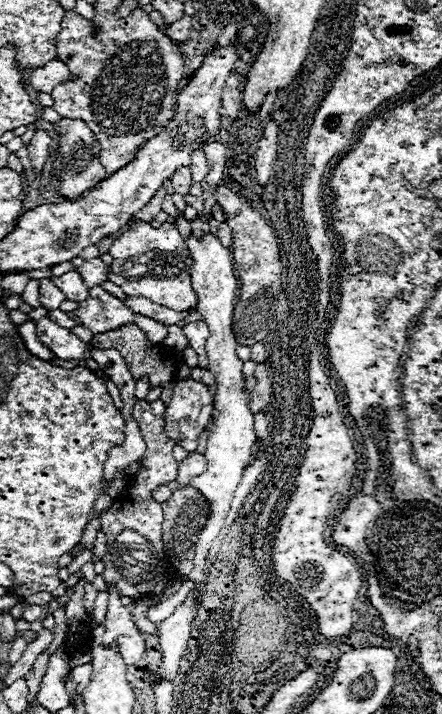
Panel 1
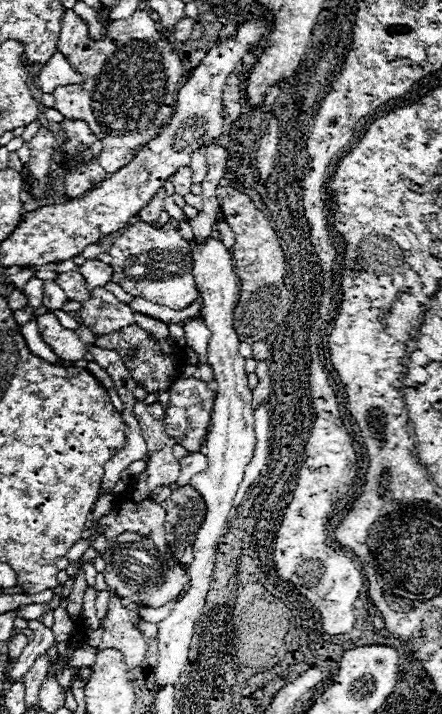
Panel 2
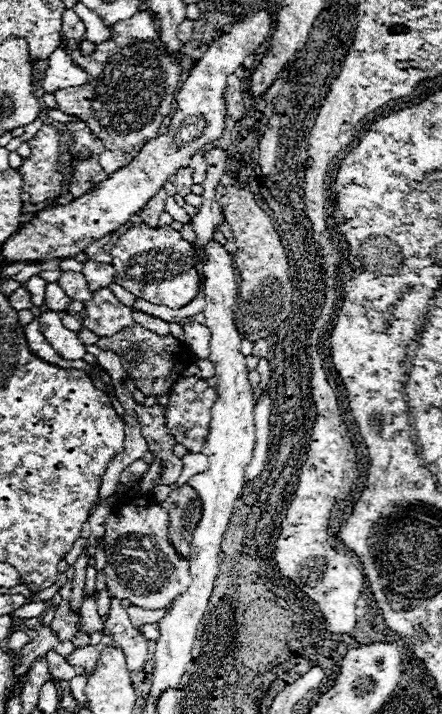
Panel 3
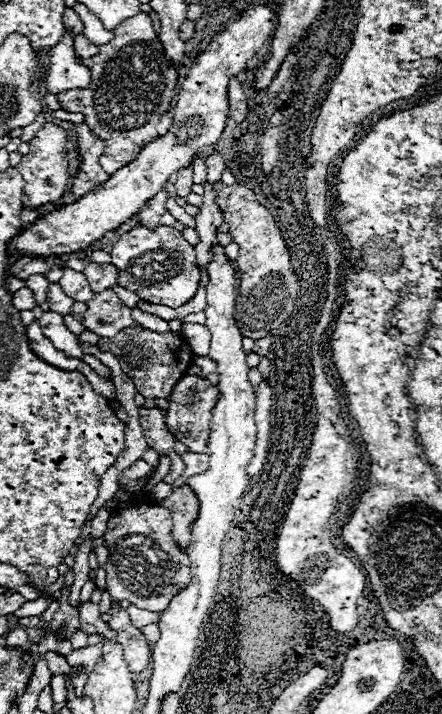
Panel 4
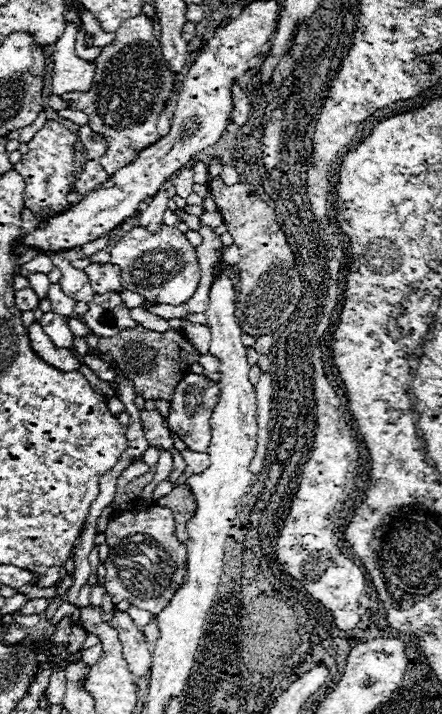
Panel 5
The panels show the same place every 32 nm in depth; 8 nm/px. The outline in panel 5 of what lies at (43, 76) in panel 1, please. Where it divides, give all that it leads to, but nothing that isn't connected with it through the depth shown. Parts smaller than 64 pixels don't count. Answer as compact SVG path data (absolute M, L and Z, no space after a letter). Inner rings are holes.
M66 22L62 38L58 38L52 50L50 60L54 68L50 72L50 90L58 96L66 92L86 92L92 88L96 66L76 56L74 34L78 34L76 26Z

